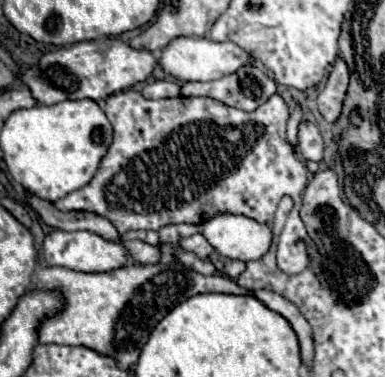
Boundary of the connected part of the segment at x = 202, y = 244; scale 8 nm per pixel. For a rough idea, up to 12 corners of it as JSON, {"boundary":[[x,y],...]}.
{"boundary":[[202,233],[178,241],[186,251],[208,259],[214,247],[202,237]]}

